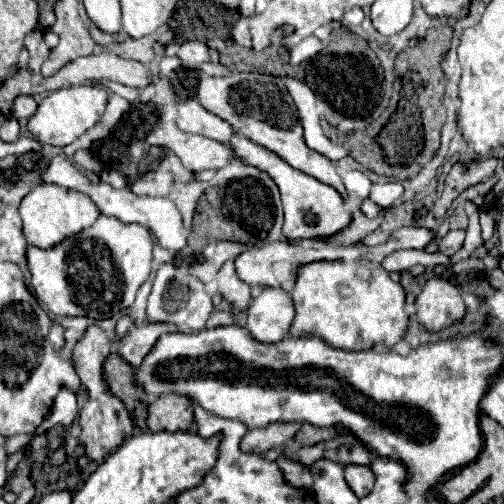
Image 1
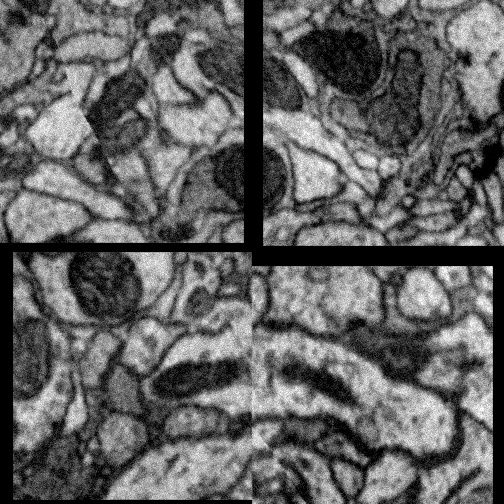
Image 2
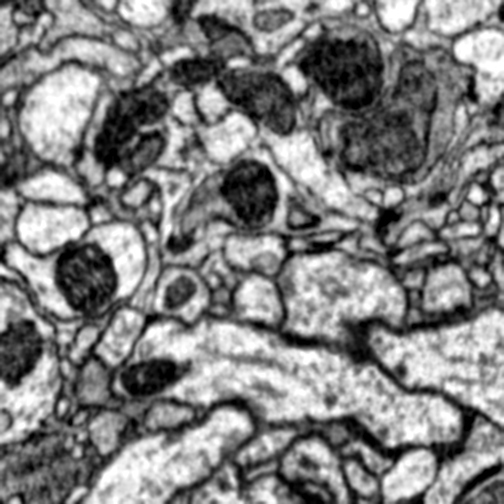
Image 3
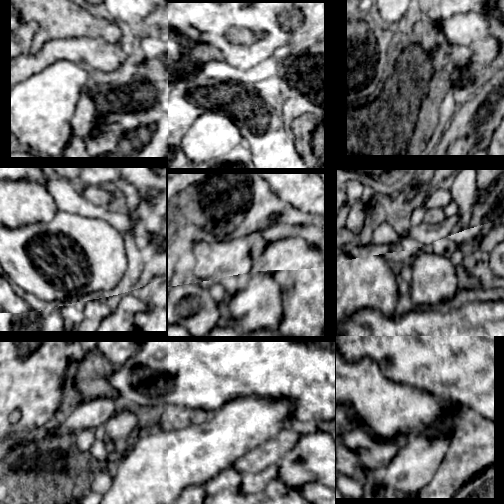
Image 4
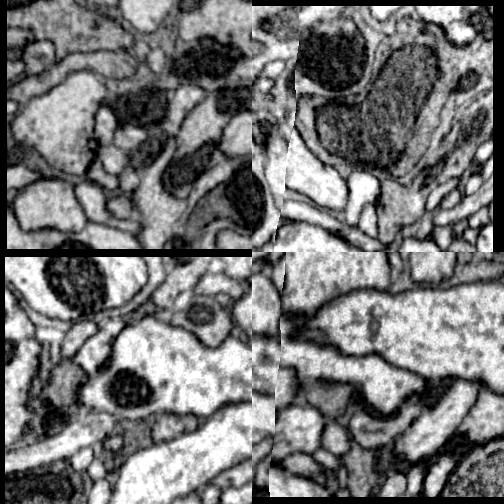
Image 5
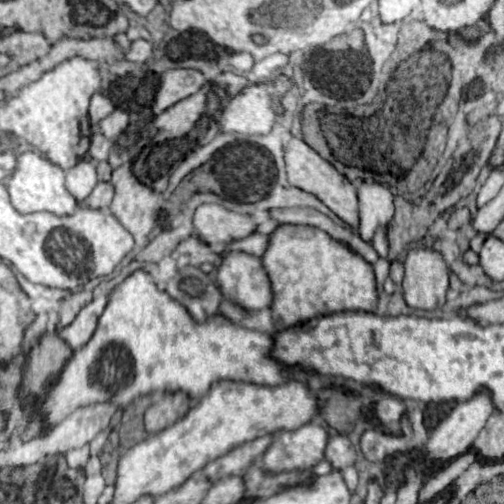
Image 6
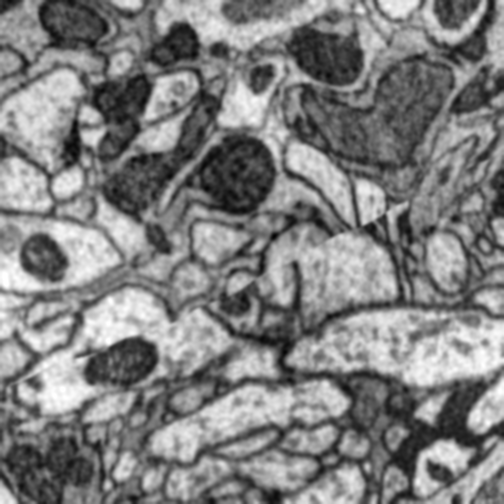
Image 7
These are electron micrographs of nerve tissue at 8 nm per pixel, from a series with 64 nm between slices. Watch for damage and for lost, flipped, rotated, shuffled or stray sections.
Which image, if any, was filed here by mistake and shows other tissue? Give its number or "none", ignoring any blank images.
none

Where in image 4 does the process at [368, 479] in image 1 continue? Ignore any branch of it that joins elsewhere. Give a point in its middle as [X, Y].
[344, 461]

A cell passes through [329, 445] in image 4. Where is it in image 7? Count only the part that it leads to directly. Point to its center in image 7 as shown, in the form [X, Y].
[299, 440]

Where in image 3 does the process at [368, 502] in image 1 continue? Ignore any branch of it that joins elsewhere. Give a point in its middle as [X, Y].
[414, 470]

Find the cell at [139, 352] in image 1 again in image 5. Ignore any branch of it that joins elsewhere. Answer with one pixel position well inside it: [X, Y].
[95, 351]

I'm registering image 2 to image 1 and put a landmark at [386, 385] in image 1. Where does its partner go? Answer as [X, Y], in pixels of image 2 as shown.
[370, 381]

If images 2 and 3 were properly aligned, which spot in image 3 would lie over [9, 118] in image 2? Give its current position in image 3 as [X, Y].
[1, 106]

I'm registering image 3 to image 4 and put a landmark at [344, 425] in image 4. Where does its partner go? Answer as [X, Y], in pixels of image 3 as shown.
[348, 434]

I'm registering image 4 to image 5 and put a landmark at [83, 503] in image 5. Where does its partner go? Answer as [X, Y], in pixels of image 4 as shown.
[89, 484]

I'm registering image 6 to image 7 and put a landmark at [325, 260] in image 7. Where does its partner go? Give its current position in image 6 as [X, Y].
[294, 264]

